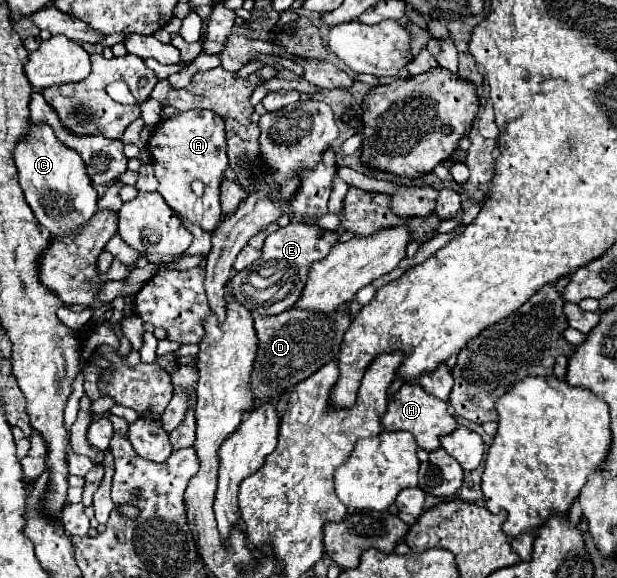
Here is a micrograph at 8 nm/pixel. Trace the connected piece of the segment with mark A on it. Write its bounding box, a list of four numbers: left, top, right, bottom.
[146,111,228,233]

